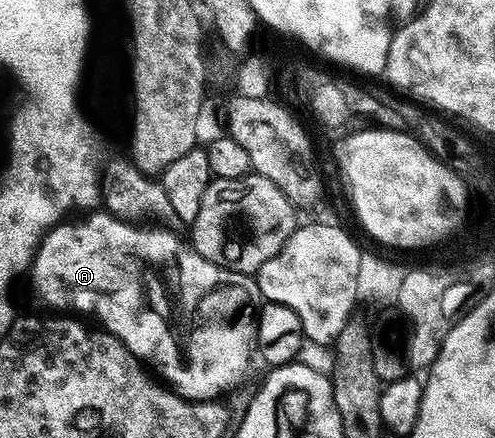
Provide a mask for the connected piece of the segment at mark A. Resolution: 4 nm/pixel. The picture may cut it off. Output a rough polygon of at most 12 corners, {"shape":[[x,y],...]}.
{"shape":[[104,209],[30,268],[183,399],[254,359],[255,278]]}

